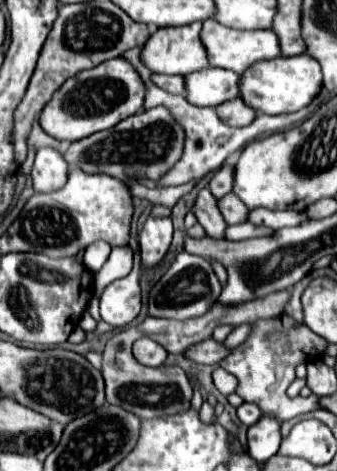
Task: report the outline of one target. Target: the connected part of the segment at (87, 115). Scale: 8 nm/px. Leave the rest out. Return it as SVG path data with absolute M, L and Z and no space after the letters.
M117 57L113 61L105 61L99 67L81 71L75 77L67 79L41 111L39 125L47 135L59 141L61 139L79 141L135 115L137 111L143 109L143 103L145 103L143 79L127 59Z

